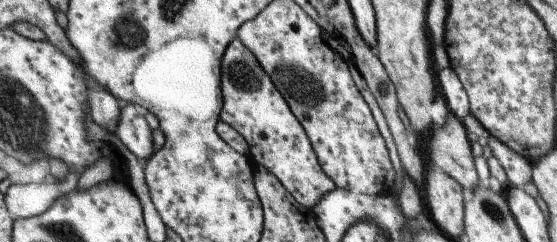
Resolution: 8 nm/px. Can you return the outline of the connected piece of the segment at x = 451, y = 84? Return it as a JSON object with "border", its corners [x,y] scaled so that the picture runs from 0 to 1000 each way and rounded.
{"border":[[[795,281],[788,289],[785,306],[785,339],[795,372],[795,388],[790,388],[797,409],[797,430],[804,446],[804,463],[810,463],[817,488],[826,500],[835,488],[838,471],[844,471],[840,405],[831,372],[829,347],[824,347],[824,326],[810,281]]]}

